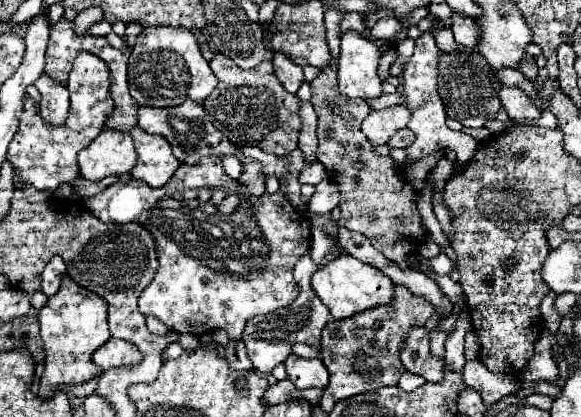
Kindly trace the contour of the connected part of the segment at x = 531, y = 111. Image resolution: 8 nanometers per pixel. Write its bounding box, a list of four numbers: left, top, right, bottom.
[498,87,540,121]

